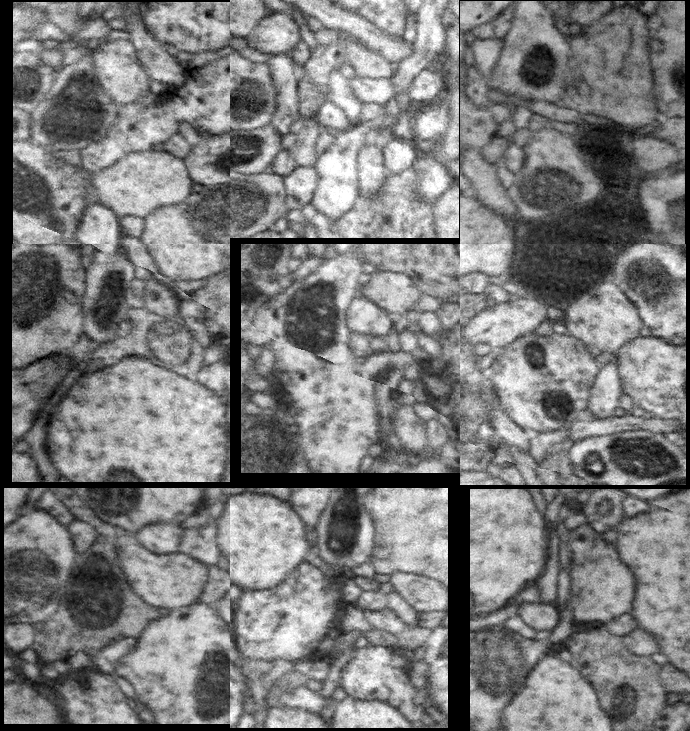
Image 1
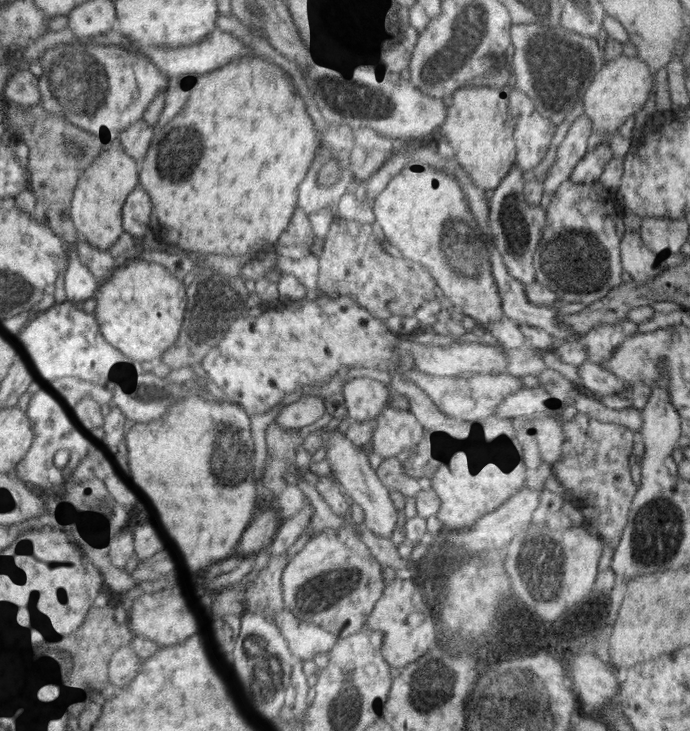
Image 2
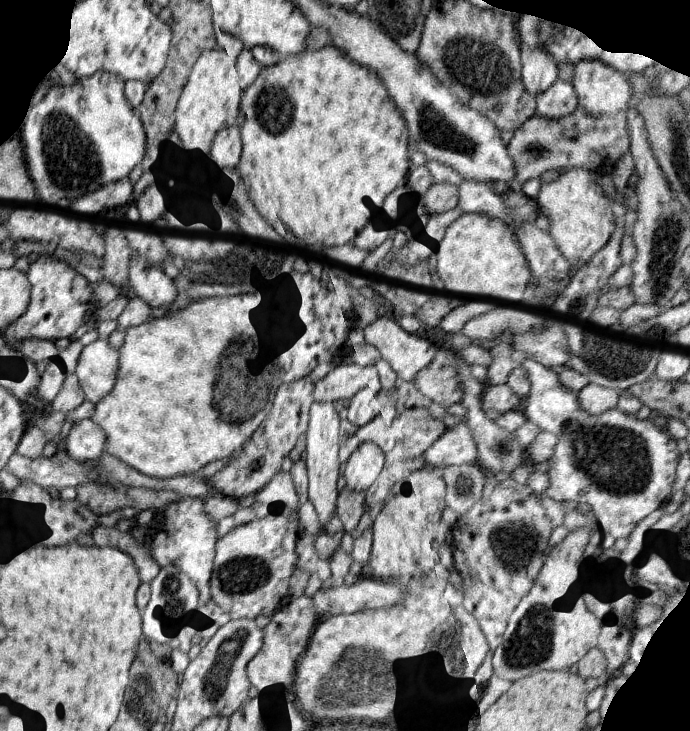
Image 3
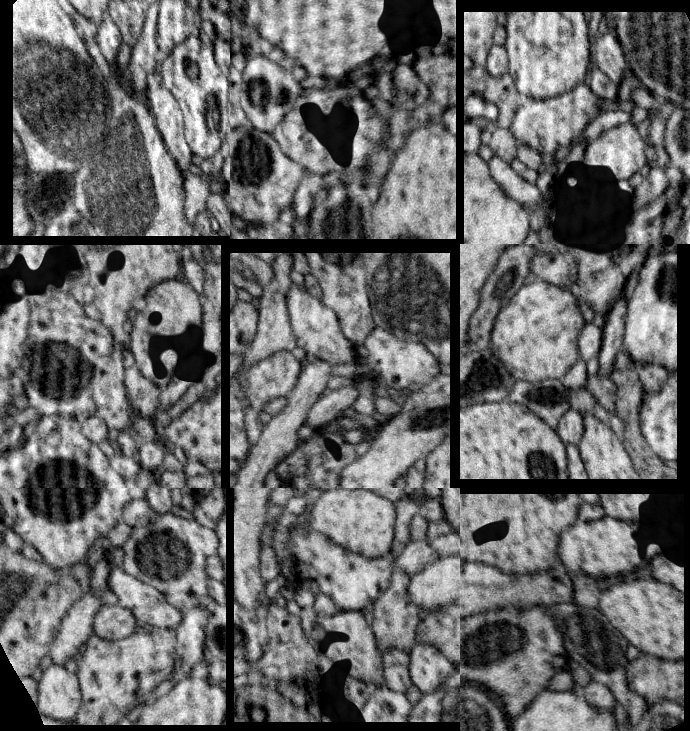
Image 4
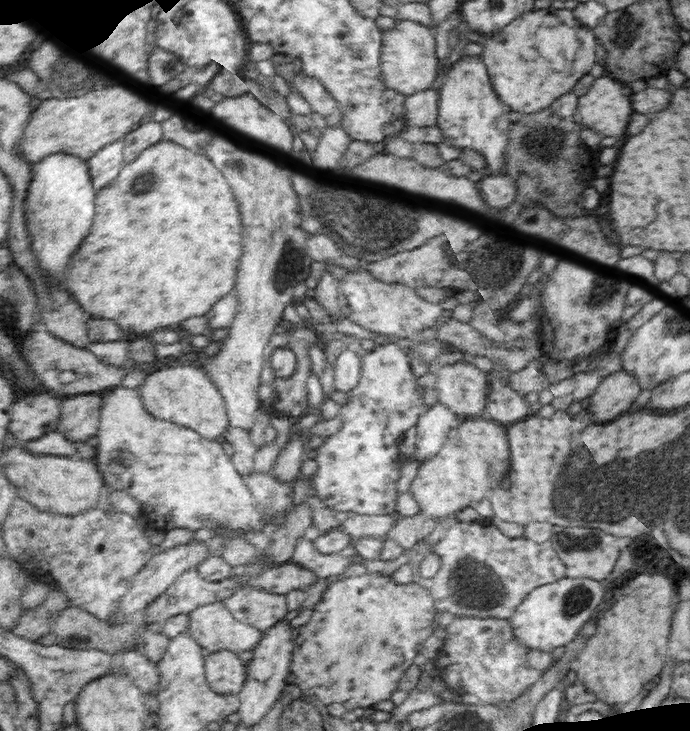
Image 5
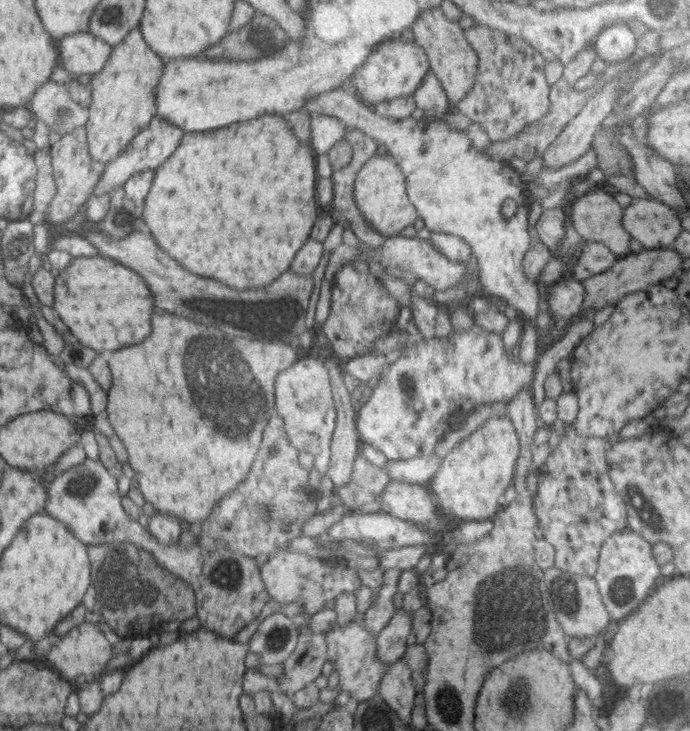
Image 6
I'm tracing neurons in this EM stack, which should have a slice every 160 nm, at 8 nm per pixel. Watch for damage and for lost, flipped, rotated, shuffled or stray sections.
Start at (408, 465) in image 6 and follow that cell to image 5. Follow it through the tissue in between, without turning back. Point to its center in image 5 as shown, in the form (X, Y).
(432, 430)

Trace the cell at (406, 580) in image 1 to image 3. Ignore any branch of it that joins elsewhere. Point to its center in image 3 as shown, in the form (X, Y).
(96, 368)

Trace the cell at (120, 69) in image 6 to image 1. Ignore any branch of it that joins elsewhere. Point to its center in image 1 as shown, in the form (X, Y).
(169, 581)

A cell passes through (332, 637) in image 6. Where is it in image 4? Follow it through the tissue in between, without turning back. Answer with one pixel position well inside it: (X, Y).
(191, 73)

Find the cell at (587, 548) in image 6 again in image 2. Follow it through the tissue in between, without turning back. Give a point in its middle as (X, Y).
(595, 466)

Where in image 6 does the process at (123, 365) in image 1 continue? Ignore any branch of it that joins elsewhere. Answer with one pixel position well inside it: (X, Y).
(239, 204)

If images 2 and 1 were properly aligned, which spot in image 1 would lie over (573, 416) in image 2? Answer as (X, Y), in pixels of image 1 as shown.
(420, 140)

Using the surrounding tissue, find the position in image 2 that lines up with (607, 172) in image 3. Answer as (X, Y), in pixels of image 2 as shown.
(489, 68)

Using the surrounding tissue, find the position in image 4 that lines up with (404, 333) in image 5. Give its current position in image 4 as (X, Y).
(300, 335)

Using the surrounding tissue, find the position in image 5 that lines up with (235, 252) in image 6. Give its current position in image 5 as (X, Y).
(223, 227)

